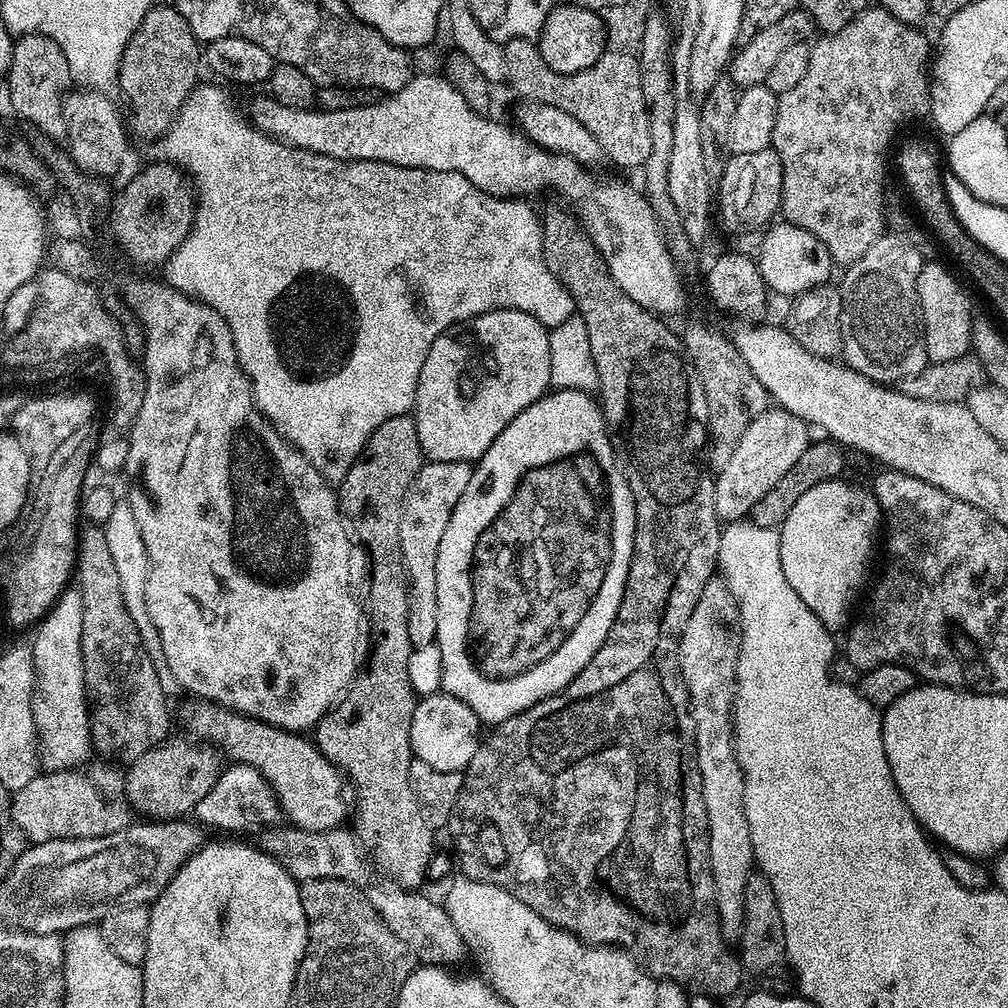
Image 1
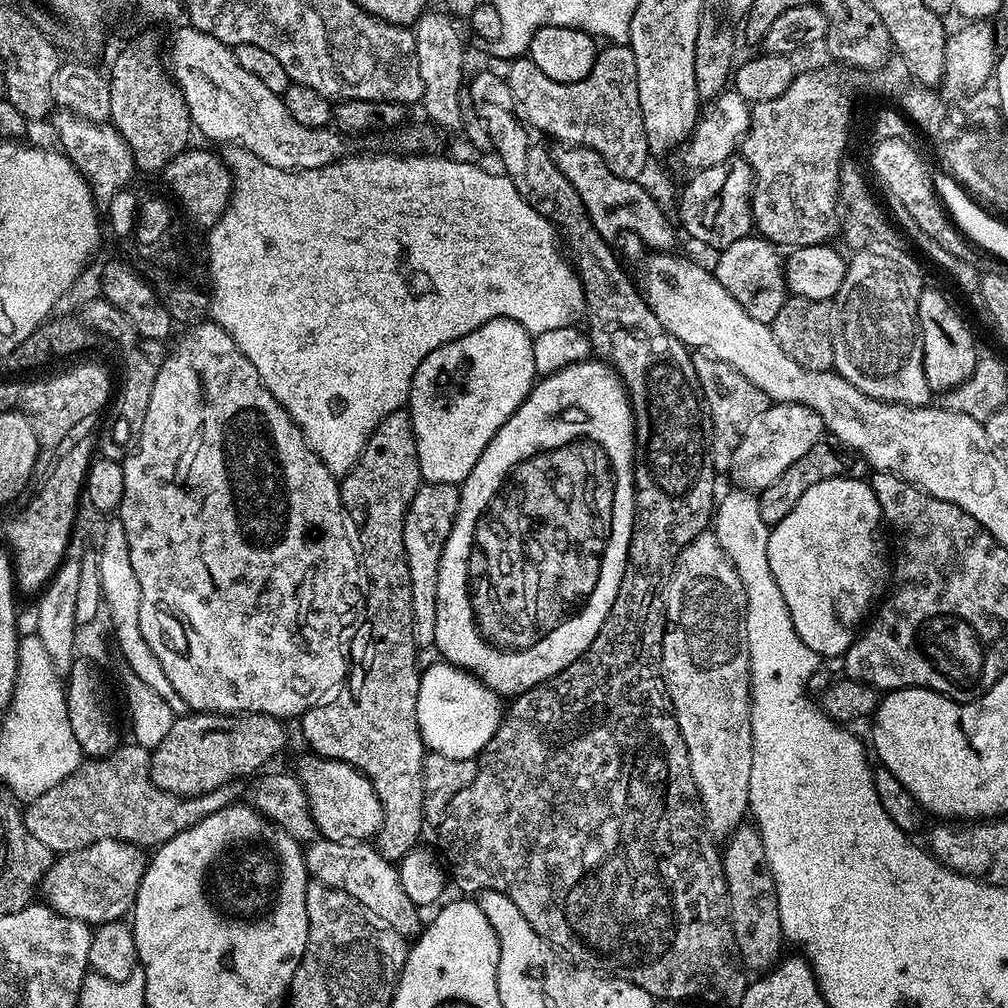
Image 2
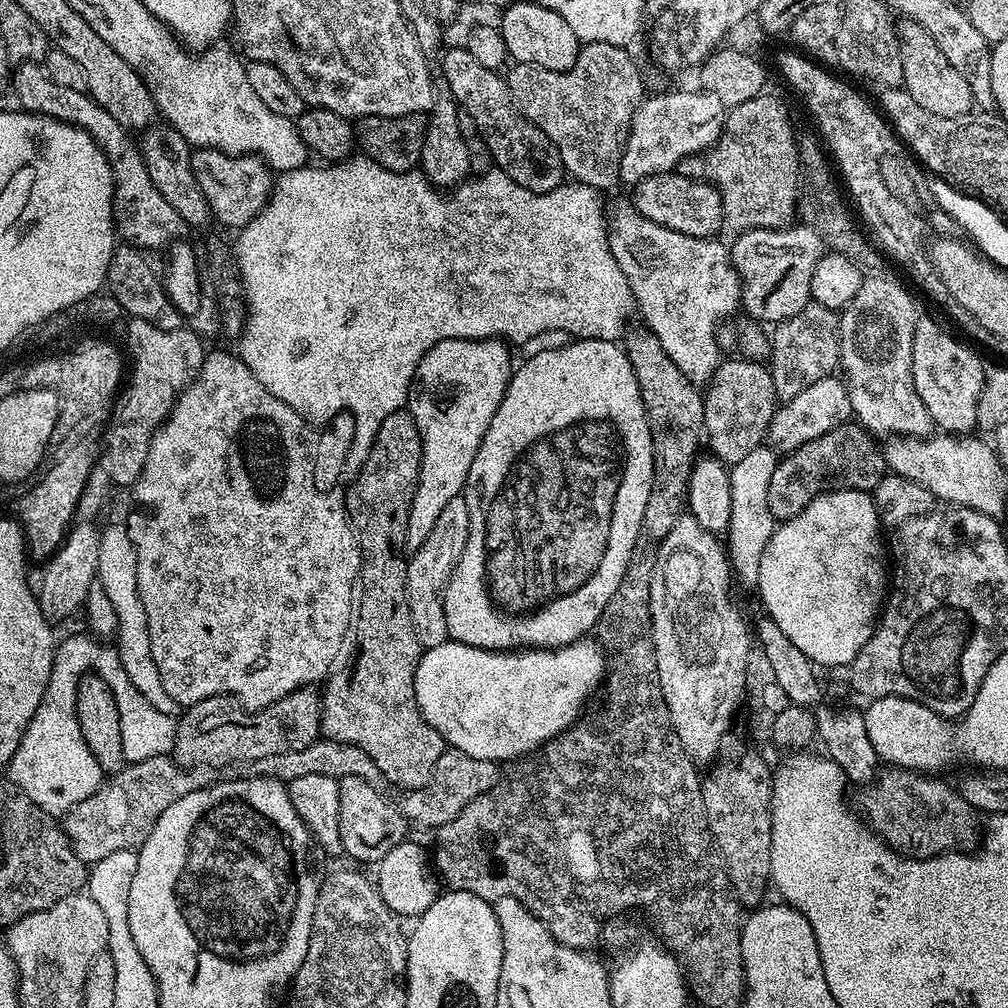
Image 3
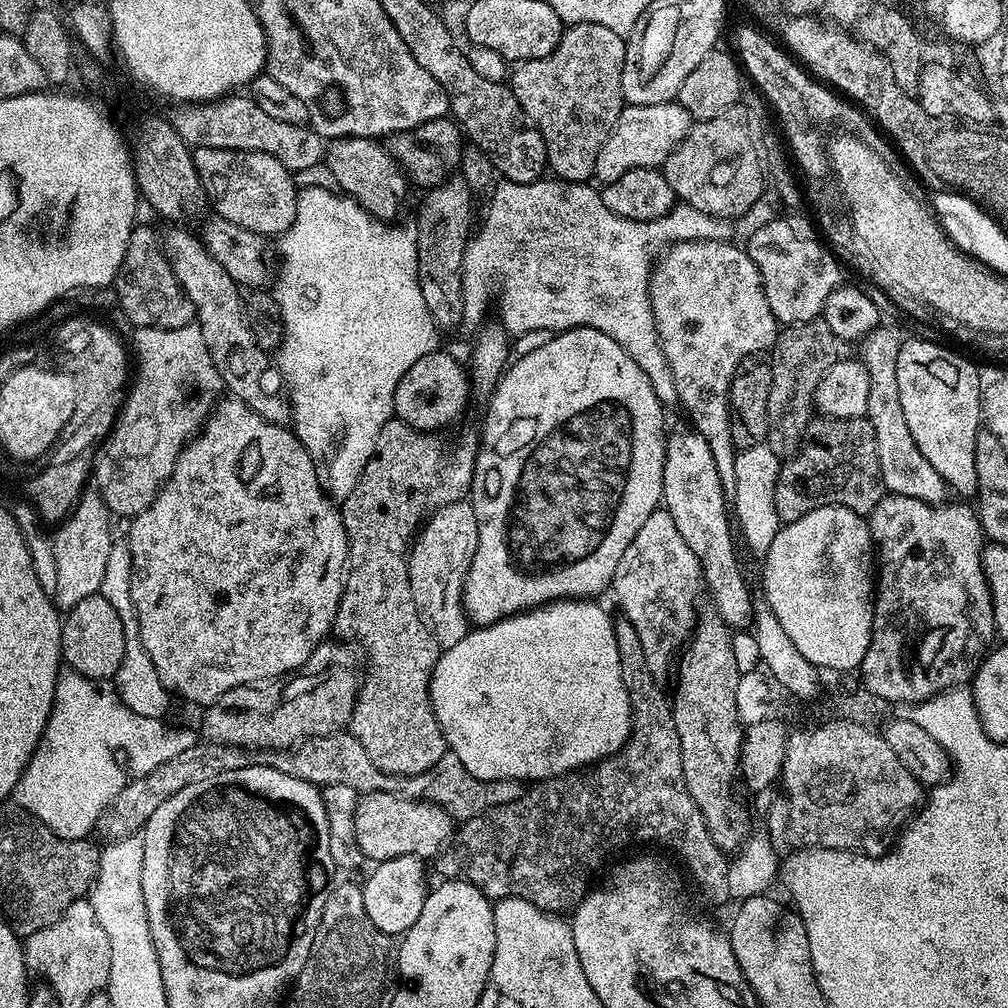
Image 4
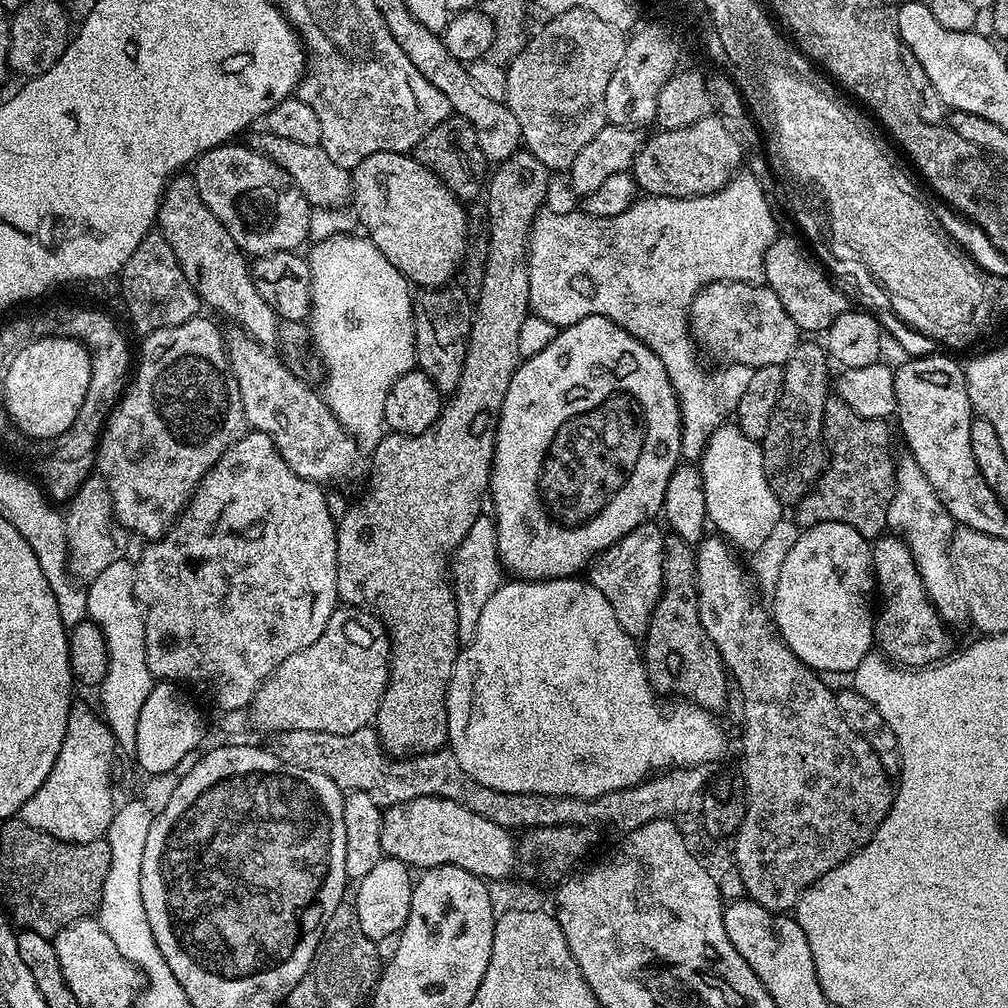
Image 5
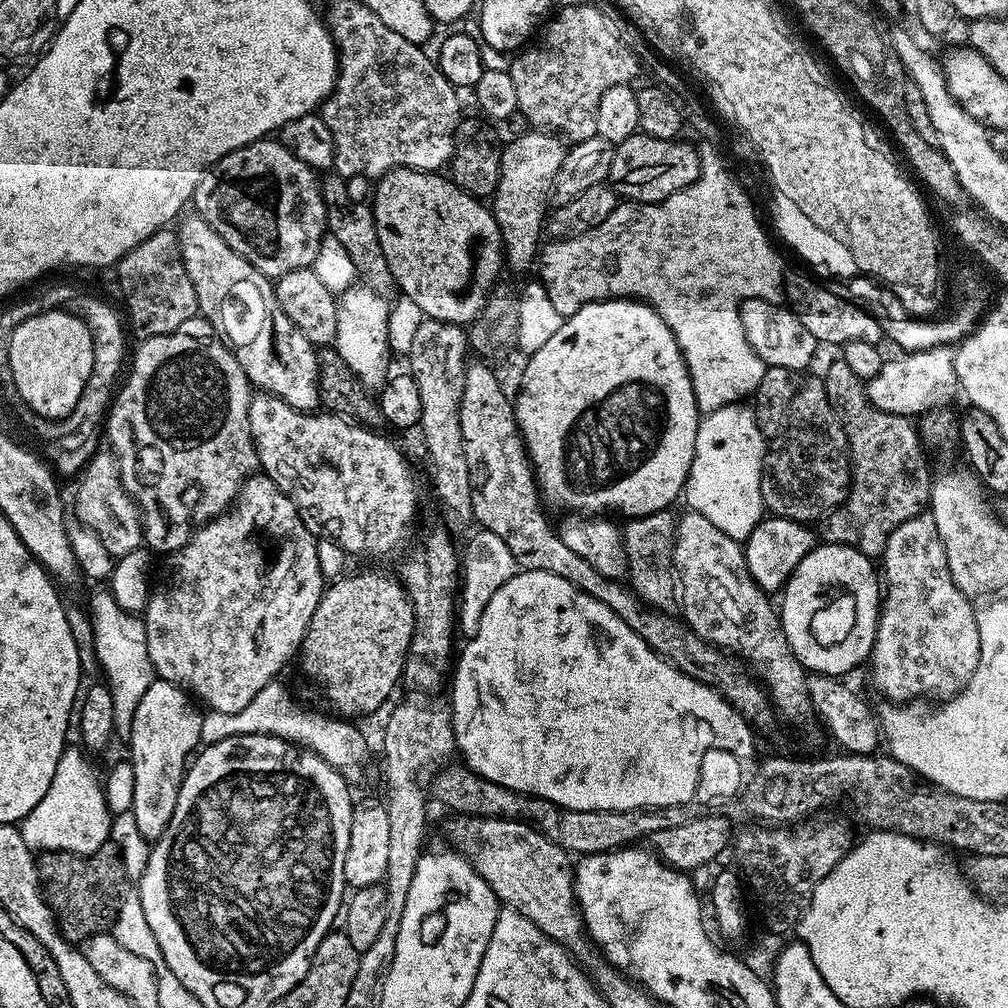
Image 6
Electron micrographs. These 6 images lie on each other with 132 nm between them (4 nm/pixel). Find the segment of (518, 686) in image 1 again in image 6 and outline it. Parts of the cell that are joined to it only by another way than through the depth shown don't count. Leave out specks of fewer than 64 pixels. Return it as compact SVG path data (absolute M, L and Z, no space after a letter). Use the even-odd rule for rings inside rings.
M621 298L619 300L595 300L584 304L567 317L557 331L536 353L529 355L524 368L524 377L520 380L520 393L514 396L514 411L516 426L523 440L530 465L534 471L534 478L539 491L548 501L560 502L578 514L612 514L621 512L624 518L645 516L671 509L672 503L681 499L684 483L688 480L690 466L694 458L694 442L698 438L698 426L702 414L694 398L694 386L690 382L688 367L684 355L680 353L678 342L662 322L662 318L648 304L640 300Z

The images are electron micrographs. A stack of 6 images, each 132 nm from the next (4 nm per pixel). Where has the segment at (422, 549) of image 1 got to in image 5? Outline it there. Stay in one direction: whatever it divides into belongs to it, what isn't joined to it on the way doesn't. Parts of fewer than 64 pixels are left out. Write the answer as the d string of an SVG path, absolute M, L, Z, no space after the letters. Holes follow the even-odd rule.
M481 514L450 557L450 583L456 594L458 638L461 645L468 644L474 638L478 630L478 614L482 614L486 602L490 602L490 594L494 594L494 590L498 590L502 583L500 572L502 565L498 554L496 521L491 515Z

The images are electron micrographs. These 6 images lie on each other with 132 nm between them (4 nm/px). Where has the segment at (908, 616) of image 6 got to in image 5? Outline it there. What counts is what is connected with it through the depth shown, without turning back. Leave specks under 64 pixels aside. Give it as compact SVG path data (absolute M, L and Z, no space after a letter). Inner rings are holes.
M910 454L901 455L896 462L896 493L890 502L888 528L906 542L926 594L931 598L941 620L949 626L965 623L968 620L968 607L960 580L956 577L956 568L952 564L954 521L946 506L942 506L934 486L926 482L922 466L918 466Z

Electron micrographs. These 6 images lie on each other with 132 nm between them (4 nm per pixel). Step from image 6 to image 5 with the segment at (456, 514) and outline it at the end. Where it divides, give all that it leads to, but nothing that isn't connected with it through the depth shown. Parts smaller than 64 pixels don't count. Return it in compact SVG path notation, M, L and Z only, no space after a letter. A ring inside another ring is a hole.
M441 286L421 291L414 300L412 321L414 322L414 334L416 335L416 368L430 377L436 384L436 389L442 394L451 394L458 386L460 375L466 362L466 346L470 338L470 326L472 325L473 301L469 300L463 287Z

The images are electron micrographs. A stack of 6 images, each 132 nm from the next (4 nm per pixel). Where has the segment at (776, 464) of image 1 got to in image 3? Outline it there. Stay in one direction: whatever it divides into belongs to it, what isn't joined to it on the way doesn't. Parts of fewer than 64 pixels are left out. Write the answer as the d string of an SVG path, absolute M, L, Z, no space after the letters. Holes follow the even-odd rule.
M833 374L814 382L814 386L806 386L802 394L794 394L794 398L781 403L772 415L766 440L777 453L787 454L814 438L822 438L826 430L849 423L852 415L848 385L839 375Z

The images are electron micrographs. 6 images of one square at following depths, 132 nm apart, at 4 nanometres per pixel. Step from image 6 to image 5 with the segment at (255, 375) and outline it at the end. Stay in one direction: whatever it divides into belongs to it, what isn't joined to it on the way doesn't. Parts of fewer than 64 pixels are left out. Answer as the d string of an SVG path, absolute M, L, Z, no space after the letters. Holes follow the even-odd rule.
M177 174L164 187L164 196L160 199L160 209L156 215L158 231L170 242L186 282L195 290L205 305L216 312L221 312L228 320L233 320L239 331L248 333L259 344L272 346L276 340L278 317L275 310L258 294L252 281L250 260L239 246L230 238L226 226L210 214L210 206L202 202L198 194L195 179L188 174Z

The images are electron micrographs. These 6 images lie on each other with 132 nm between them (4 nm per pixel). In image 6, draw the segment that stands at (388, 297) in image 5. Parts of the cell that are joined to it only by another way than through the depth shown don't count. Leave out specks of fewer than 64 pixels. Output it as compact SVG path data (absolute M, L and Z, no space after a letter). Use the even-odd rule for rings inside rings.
M351 286L338 296L338 330L334 345L338 354L369 389L376 390L389 375L388 304L381 293L367 286Z

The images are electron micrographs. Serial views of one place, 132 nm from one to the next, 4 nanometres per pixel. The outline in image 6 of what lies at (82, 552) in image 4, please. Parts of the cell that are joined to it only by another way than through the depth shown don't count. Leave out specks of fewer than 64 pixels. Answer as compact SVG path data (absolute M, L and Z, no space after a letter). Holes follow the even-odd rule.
M97 450L83 472L79 473L79 480L80 485L76 488L75 519L79 520L88 531L98 534L102 546L106 546L106 550L113 558L130 554L135 548L141 547L144 525L140 507L122 486L120 471L111 451Z

